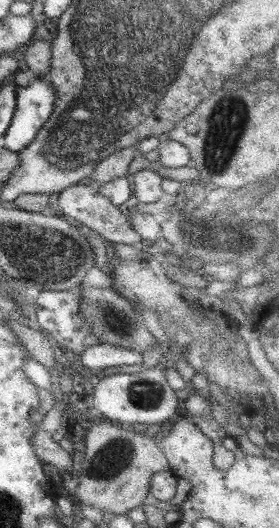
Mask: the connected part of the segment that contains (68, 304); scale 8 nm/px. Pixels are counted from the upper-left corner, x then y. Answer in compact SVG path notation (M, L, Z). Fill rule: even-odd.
M78 289L75 291L40 290L36 298L38 307L35 314L39 329L48 332L48 337L57 348L66 348L68 352L73 354L80 354L84 352L87 346L99 344L97 336L91 331L90 326L86 324L86 320L78 314L79 296L81 296L81 290Z

